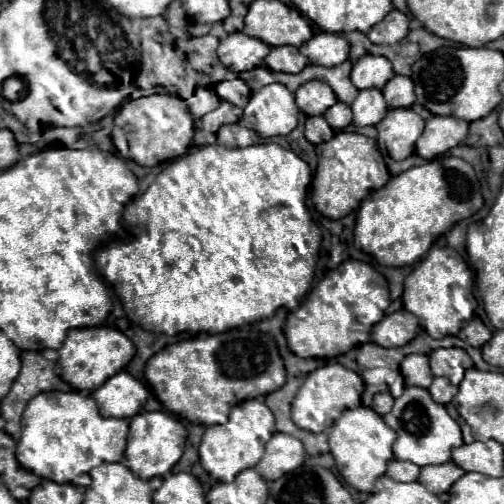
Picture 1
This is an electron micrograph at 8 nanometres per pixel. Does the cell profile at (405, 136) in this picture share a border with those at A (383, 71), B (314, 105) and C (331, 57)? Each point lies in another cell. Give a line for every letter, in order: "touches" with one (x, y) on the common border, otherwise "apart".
A: apart
B: apart
C: apart

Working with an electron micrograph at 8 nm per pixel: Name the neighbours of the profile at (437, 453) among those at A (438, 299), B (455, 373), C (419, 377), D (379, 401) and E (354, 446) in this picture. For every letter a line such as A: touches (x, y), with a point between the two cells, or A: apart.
A: apart
B: apart
C: touches (417, 386)
D: touches (390, 410)
E: touches (394, 431)

